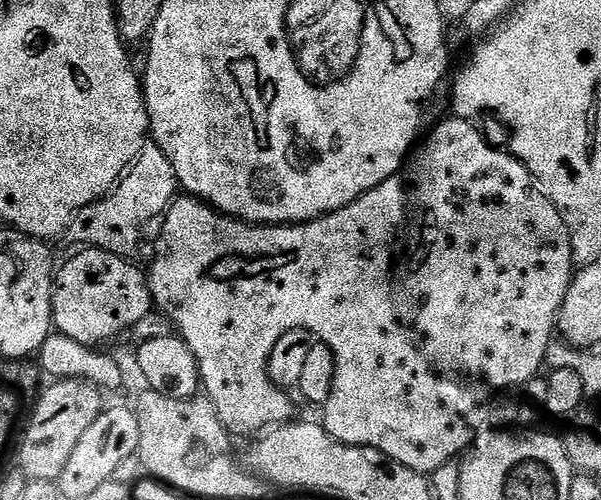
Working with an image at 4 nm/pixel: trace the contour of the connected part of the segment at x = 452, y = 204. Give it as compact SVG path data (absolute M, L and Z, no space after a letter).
M449 116L446 122L441 122L434 128L433 135L431 135L431 130L428 137L424 139L424 142L426 141L425 147L423 147L423 142L420 149L408 159L407 164L402 166L395 176L383 180L383 184L379 184L374 190L368 190L366 194L359 195L351 204L347 204L343 208L339 208L330 214L325 214L321 218L315 218L312 222L299 222L296 224L250 224L241 221L239 218L230 218L228 214L208 206L205 202L202 202L200 198L177 196L173 202L170 203L168 209L165 210L163 214L163 221L165 220L165 223L162 224L161 231L157 234L157 247L153 250L153 263L147 266L149 290L153 294L154 307L161 310L172 320L176 333L185 341L187 348L191 348L191 352L195 356L197 367L201 373L201 384L204 393L213 401L215 412L230 435L253 434L256 430L262 429L261 431L264 431L266 428L276 428L282 424L288 423L290 419L294 417L293 402L289 399L290 395L271 380L271 376L269 375L269 357L271 356L271 348L275 348L275 344L279 344L279 336L283 332L291 332L295 328L303 328L304 330L312 332L318 341L327 344L327 346L331 348L335 356L335 379L332 384L331 395L325 402L321 412L323 413L323 419L321 420L328 434L337 442L346 443L349 446L367 446L371 447L373 450L379 450L397 463L411 468L415 473L424 474L426 476L432 475L435 468L448 465L451 461L456 459L454 457L457 454L458 456L462 455L470 447L470 444L481 428L479 427L481 422L483 424L487 407L497 393L508 391L505 390L508 386L524 387L532 378L536 378L542 373L543 367L545 366L547 348L555 340L555 335L558 333L557 317L561 311L561 305L567 296L569 285L573 283L573 275L575 273L573 241L569 235L567 224L563 224L563 216L559 216L555 204L551 204L549 197L539 189L537 181L531 176L531 172L527 172L527 168L524 164L521 163L519 159L513 157L508 149L502 148L502 150L500 150L499 147L492 146L473 125L474 123L472 121L456 116Z

